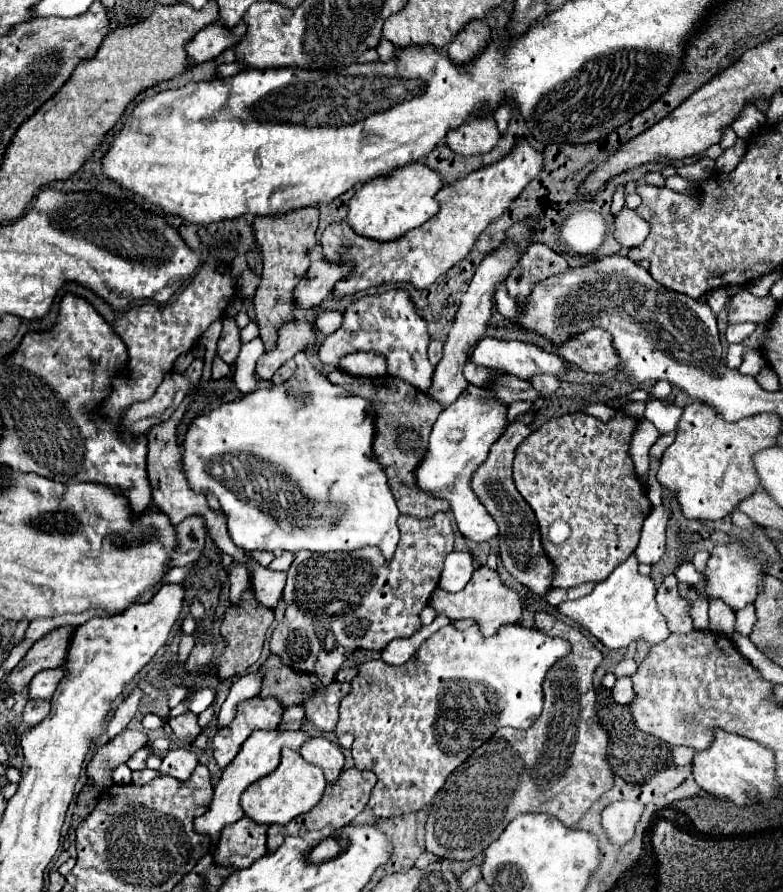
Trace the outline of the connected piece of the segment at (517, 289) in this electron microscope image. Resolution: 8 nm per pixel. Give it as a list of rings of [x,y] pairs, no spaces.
[[[543,243],[531,245],[523,253],[521,261],[517,261],[515,269],[511,269],[513,273],[507,277],[507,289],[511,299],[523,301],[539,281],[563,273],[565,269],[569,269],[567,261],[555,251],[551,251],[547,245]]]

